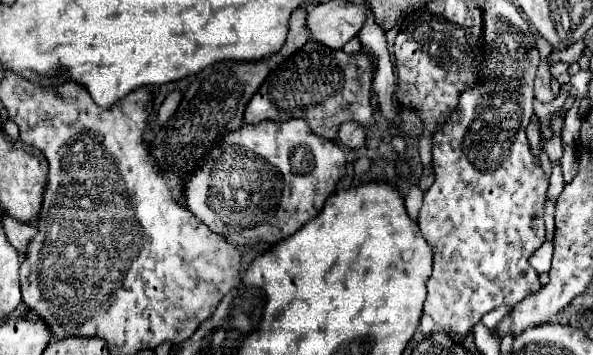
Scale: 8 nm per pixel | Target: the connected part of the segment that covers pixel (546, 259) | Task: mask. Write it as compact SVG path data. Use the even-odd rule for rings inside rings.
M546 233L546 241L530 257L529 263L537 273L548 273L551 269L552 257L554 252L553 237Z

